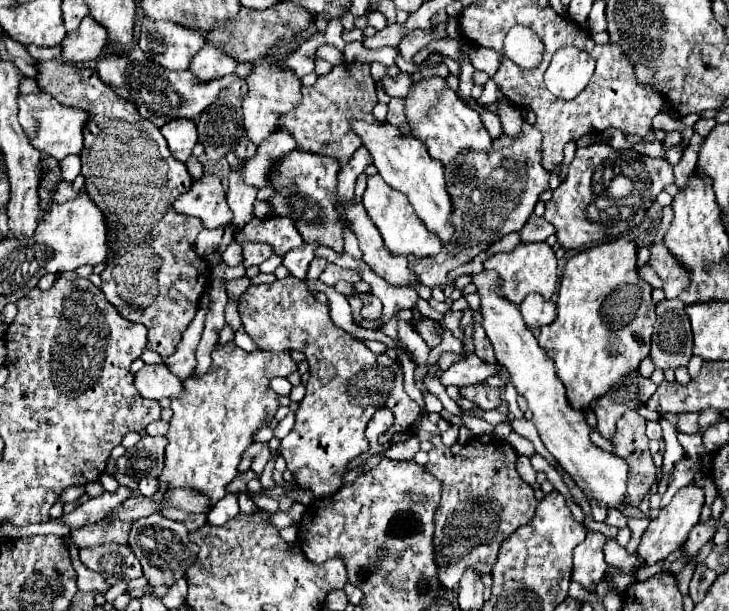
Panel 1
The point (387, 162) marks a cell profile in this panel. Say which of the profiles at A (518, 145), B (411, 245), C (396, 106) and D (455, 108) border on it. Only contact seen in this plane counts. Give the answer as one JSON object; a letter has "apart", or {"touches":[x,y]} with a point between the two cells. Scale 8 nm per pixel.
{"A":{"touches":[452,205]},"B":{"touches":[412,206]},"C":{"touches":[391,124]},"D":{"touches":[427,150]}}

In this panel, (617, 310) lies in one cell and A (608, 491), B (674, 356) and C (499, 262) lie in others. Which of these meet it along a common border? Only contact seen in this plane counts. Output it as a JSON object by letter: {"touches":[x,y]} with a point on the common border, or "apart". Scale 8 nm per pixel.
{"A":{"touches":[556,373]},"B":{"touches":[652,329]},"C":{"touches":[557,286]}}

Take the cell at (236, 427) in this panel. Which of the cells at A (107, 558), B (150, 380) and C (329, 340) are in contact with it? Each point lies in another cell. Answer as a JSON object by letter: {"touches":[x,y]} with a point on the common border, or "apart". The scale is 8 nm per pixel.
{"A":"apart","B":{"touches":[182,390]},"C":{"touches":[273,351]}}

